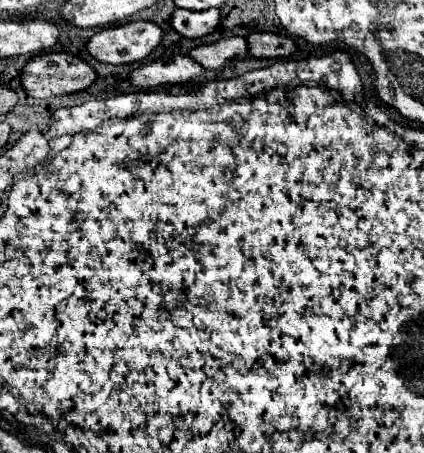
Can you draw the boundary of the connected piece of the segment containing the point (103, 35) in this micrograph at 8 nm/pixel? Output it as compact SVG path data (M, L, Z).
M136 20L96 32L86 50L104 64L130 64L144 60L162 40L162 30L154 22Z

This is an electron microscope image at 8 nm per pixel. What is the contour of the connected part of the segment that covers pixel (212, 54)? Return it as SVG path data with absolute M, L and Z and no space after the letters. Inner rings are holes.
M234 36L234 38L222 38L212 44L202 44L196 46L188 52L192 60L196 60L202 68L206 70L218 70L230 60L246 60L248 56L248 44L244 38Z

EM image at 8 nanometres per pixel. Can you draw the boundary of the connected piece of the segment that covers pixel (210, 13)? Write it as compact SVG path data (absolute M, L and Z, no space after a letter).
M210 8L204 12L176 10L170 20L172 28L184 38L202 38L202 36L214 32L218 22L220 22L220 10L216 10L216 8Z

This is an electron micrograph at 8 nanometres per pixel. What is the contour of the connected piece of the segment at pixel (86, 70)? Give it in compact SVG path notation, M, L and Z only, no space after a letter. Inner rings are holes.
M50 52L34 56L22 70L20 70L20 82L22 88L32 98L50 98L50 96L64 96L72 92L86 90L96 80L96 72L80 58L66 54L66 52Z

